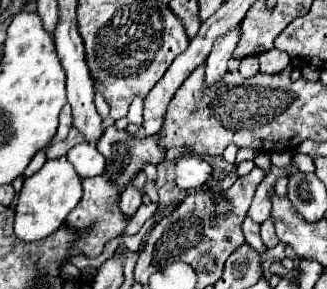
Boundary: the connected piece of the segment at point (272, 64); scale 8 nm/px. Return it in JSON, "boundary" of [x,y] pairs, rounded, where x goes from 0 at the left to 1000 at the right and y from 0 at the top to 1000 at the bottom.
{"boundary":[[[823,170],[810,183],[792,183],[792,225],[804,253],[865,246],[884,218],[890,218],[890,197],[853,170]]]}

